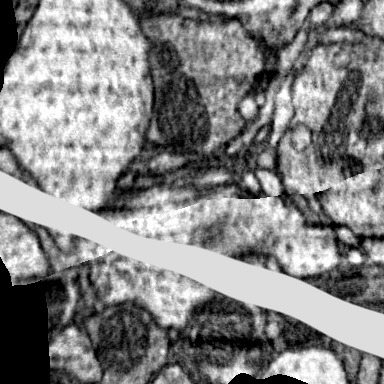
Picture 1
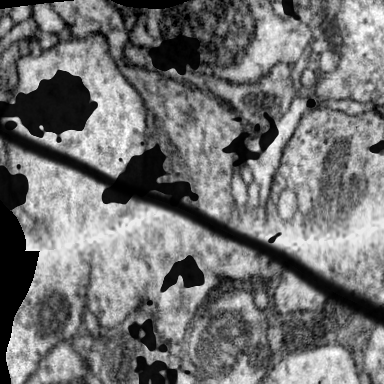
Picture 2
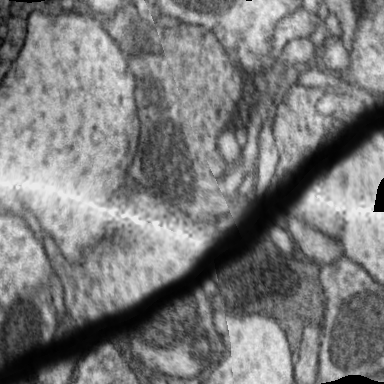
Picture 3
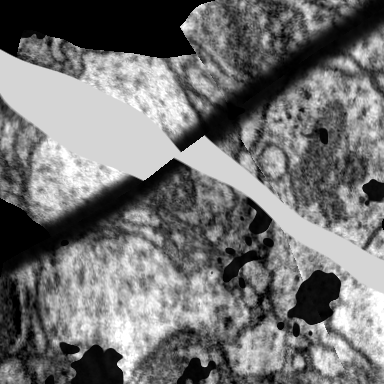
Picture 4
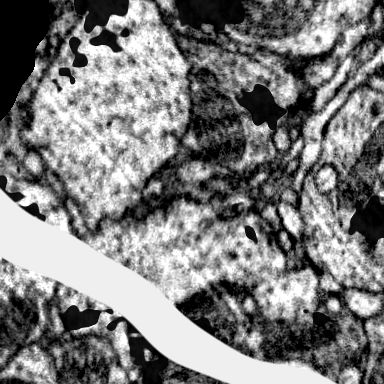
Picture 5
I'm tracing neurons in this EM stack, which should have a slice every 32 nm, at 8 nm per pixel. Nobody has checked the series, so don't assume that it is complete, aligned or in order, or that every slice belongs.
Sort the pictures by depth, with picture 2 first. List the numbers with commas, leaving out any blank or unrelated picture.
2, 4, 5, 1, 3

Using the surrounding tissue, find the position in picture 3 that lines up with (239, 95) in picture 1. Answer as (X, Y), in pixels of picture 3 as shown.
(219, 126)

